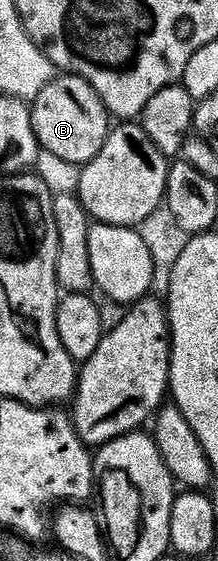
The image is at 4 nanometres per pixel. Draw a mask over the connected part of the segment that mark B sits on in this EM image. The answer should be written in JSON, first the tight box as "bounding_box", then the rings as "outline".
{"bounding_box":[29,73,111,165],"outline":[[[68,73],[54,74],[53,80],[32,99],[29,107],[29,116],[33,132],[37,138],[38,148],[65,163],[83,165],[103,149],[103,141],[107,137],[111,126],[109,110],[103,101],[83,81],[83,77]]]}

